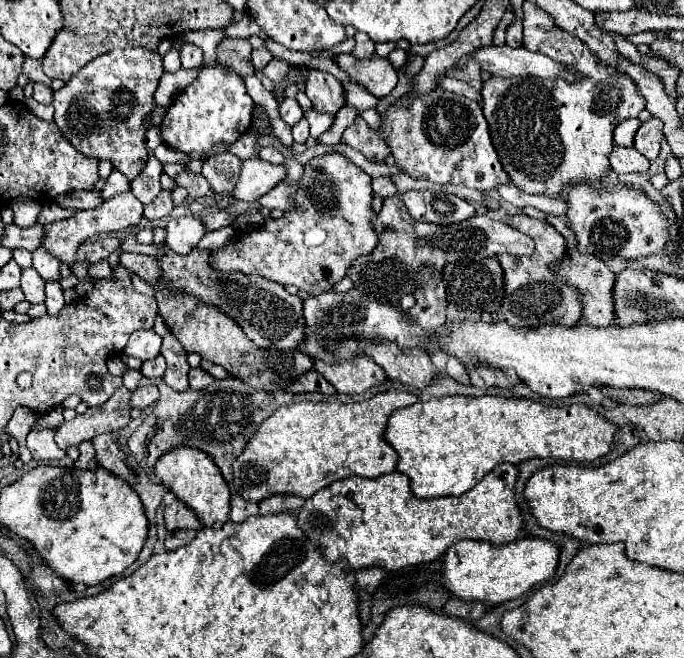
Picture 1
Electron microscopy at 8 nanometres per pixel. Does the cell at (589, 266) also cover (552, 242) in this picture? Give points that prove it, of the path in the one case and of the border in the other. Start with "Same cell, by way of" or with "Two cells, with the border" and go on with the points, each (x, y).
Two cells, with the border (568, 250), (565, 258), (556, 266), (556, 270), (562, 280), (578, 287), (578, 290), (581, 292), (582, 318)

